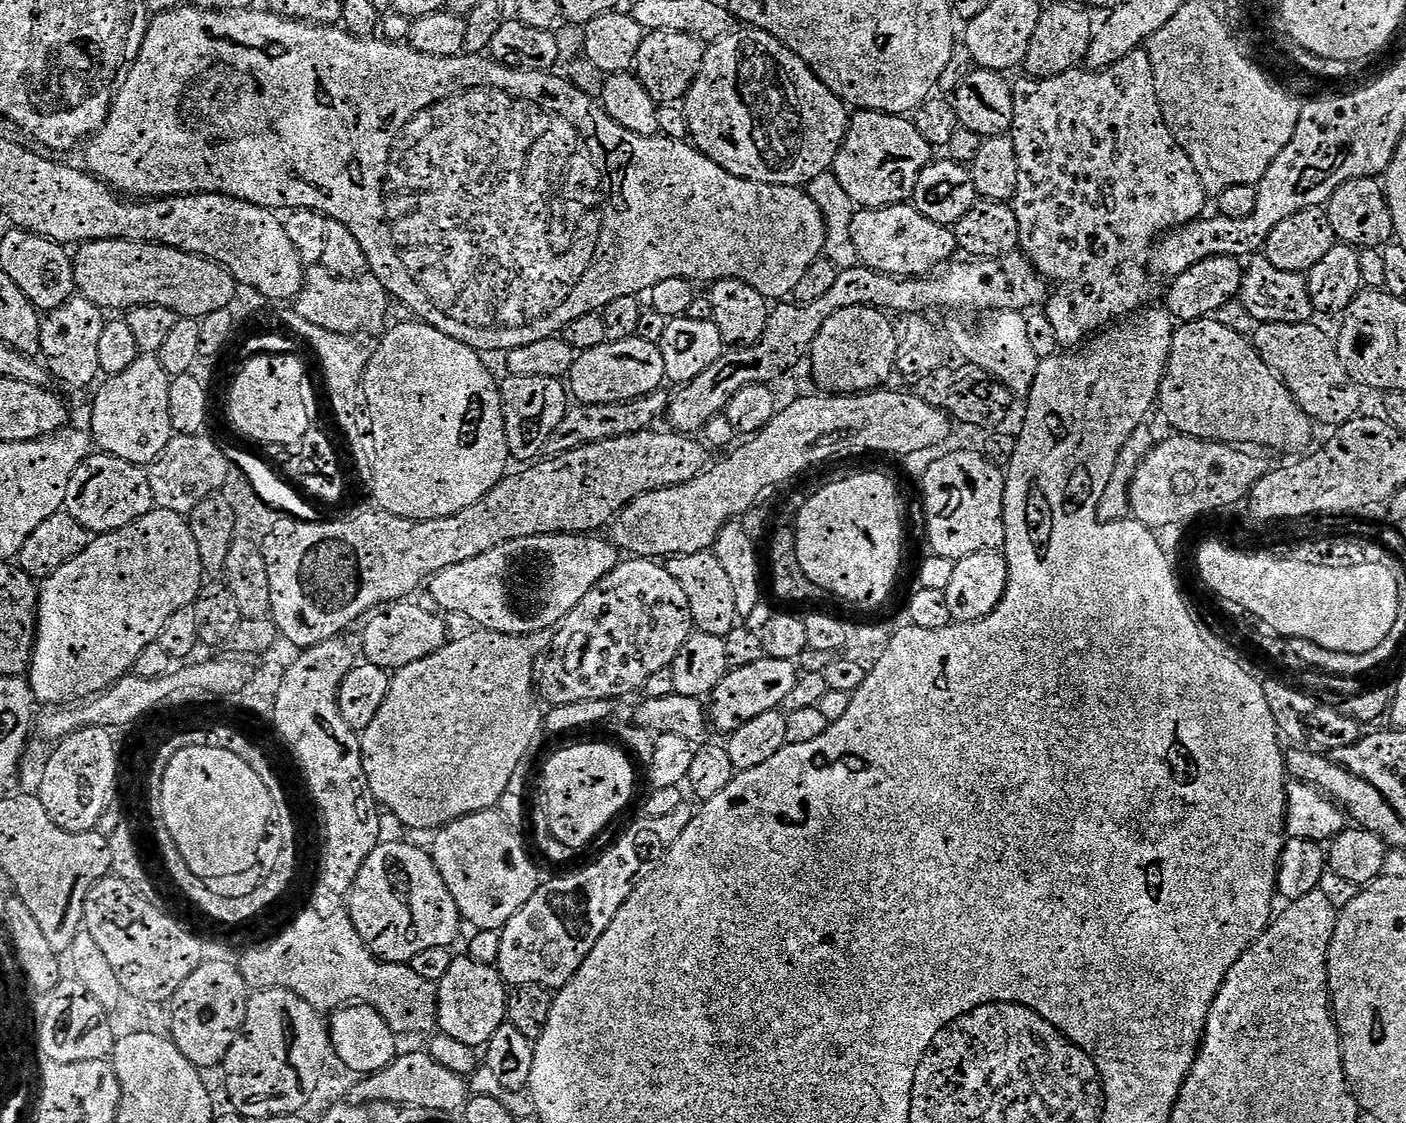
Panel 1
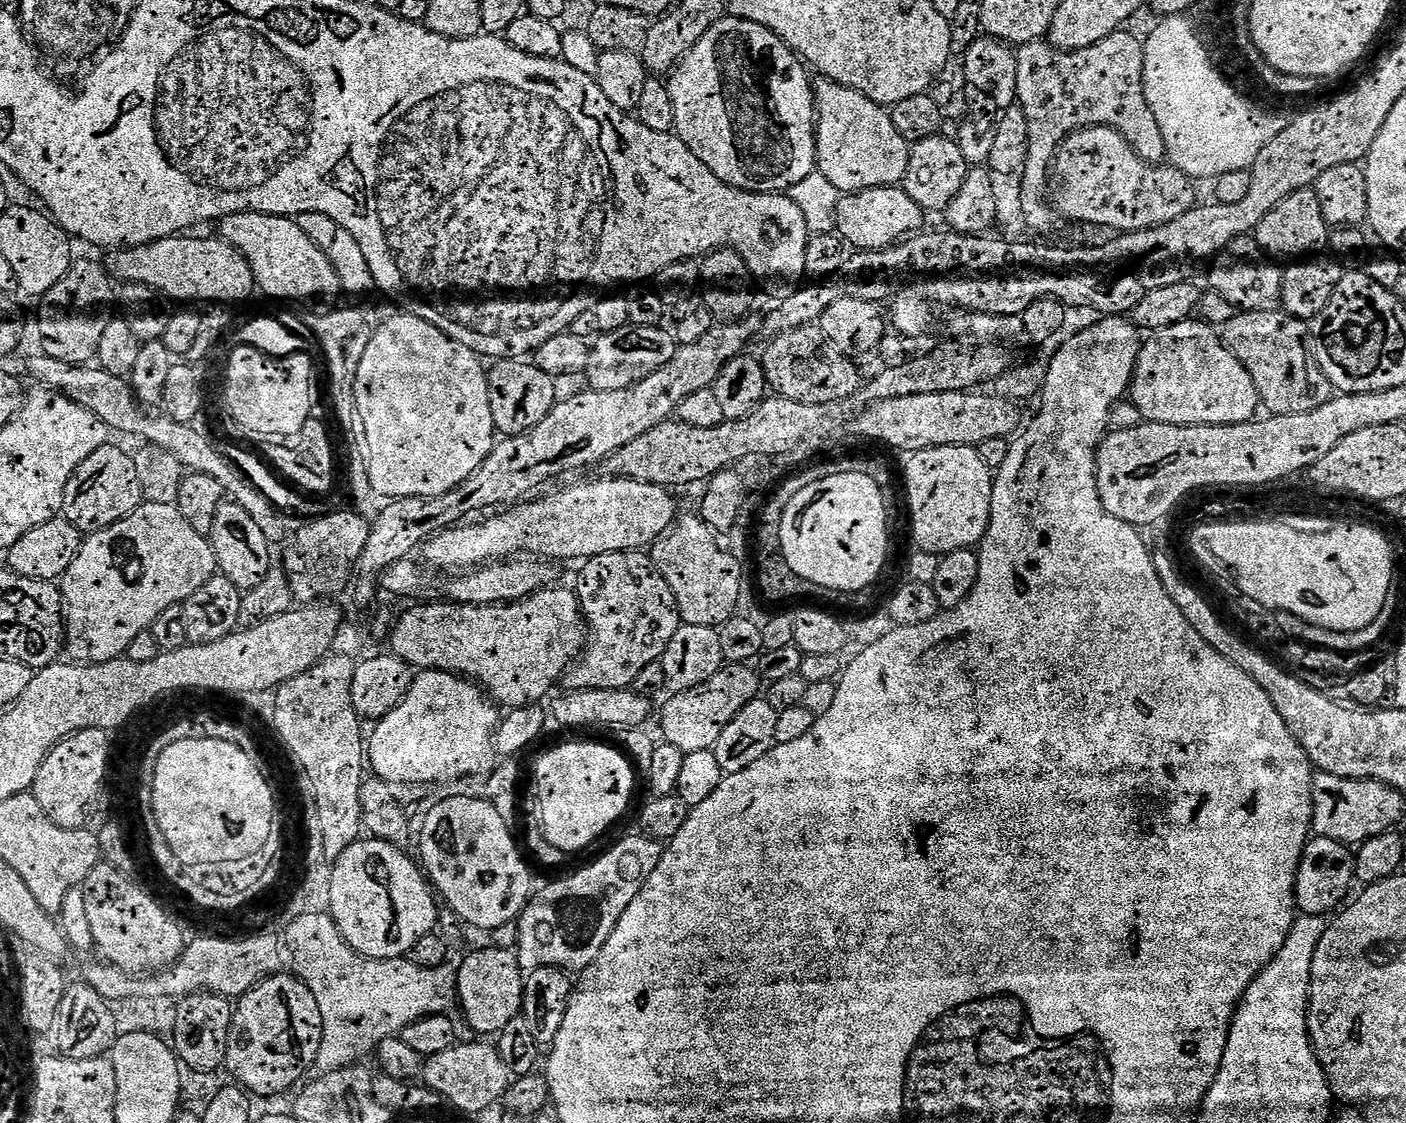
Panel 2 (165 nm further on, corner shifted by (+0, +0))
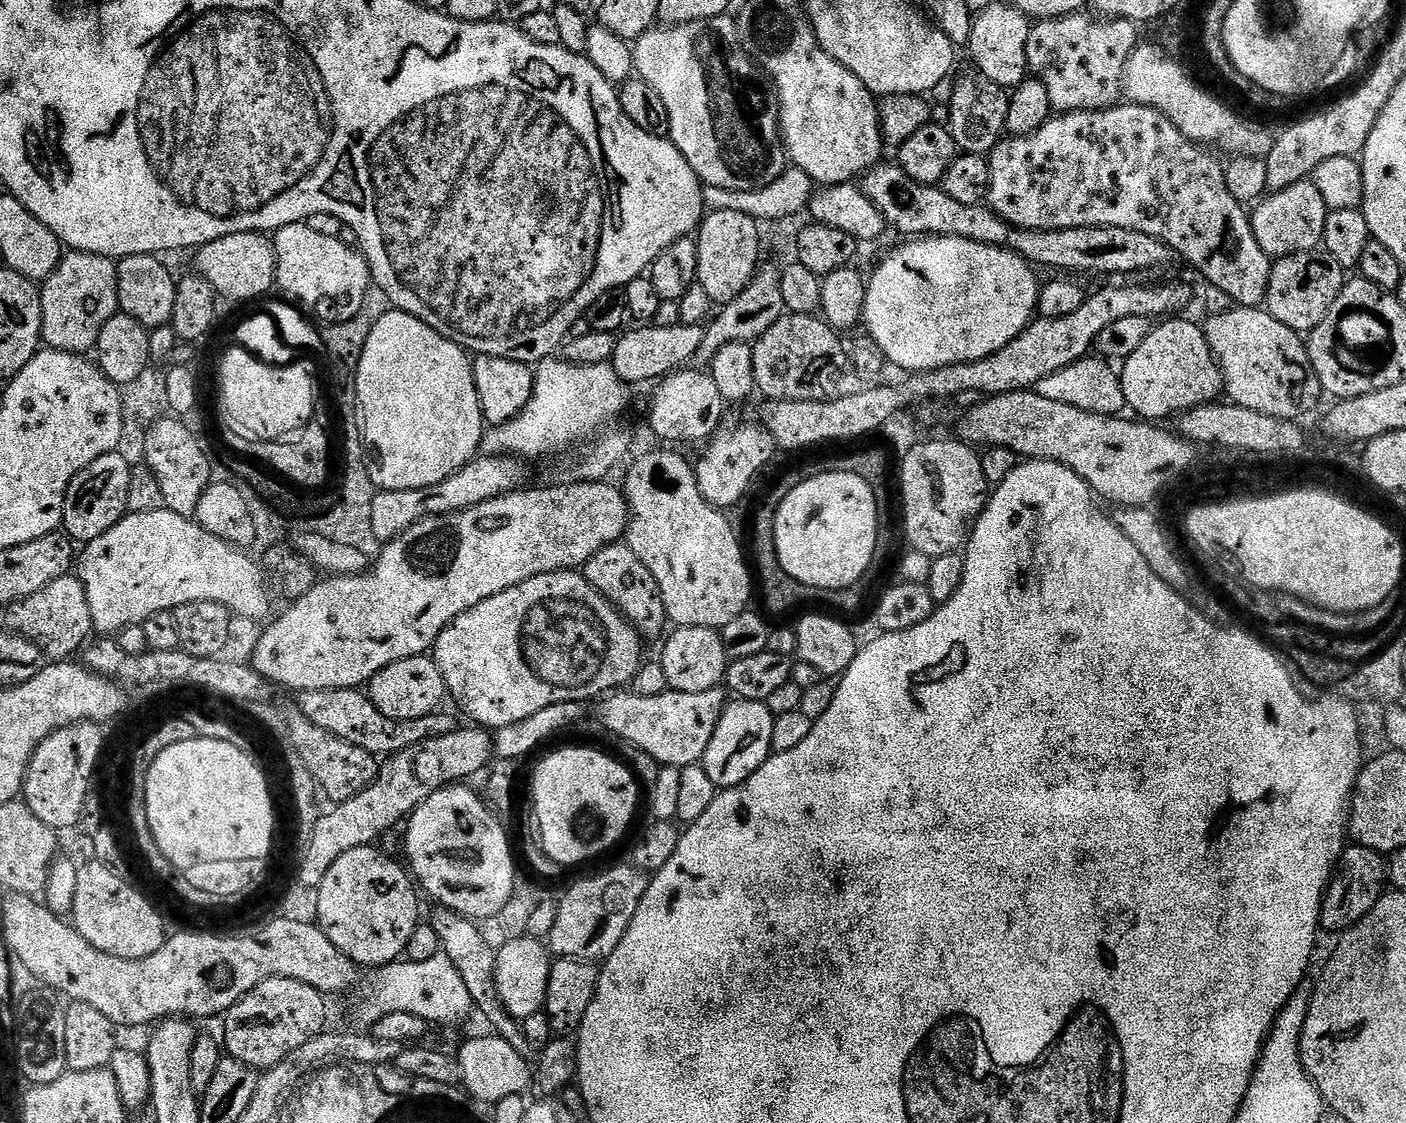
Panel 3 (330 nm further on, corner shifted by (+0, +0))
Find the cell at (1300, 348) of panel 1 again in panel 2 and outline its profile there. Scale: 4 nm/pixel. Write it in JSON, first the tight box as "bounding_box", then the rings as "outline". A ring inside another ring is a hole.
{"bounding_box":[1222,312,1330,416],"outline":[[[1241,312],[1222,328],[1222,339],[1228,349],[1246,366],[1250,378],[1254,378],[1254,386],[1260,395],[1260,403],[1274,416],[1289,416],[1292,412],[1309,412],[1329,400],[1330,385],[1326,374],[1315,367],[1310,359],[1309,349],[1305,341],[1309,339],[1310,328],[1297,316],[1289,316],[1287,312]]]}

